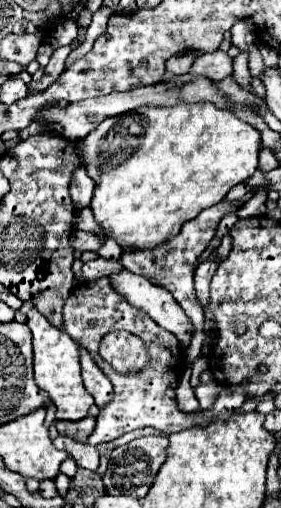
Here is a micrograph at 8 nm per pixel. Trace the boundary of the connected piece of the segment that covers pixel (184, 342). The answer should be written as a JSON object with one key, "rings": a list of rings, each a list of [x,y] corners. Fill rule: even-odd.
{"rings":[[[126,269],[110,277],[116,291],[120,291],[120,295],[124,295],[128,303],[148,313],[162,329],[176,335],[184,349],[188,349],[194,335],[194,325],[184,315],[184,311],[180,311],[180,305],[174,301],[170,291],[148,283],[148,279],[144,279],[142,275],[132,275]]]}

